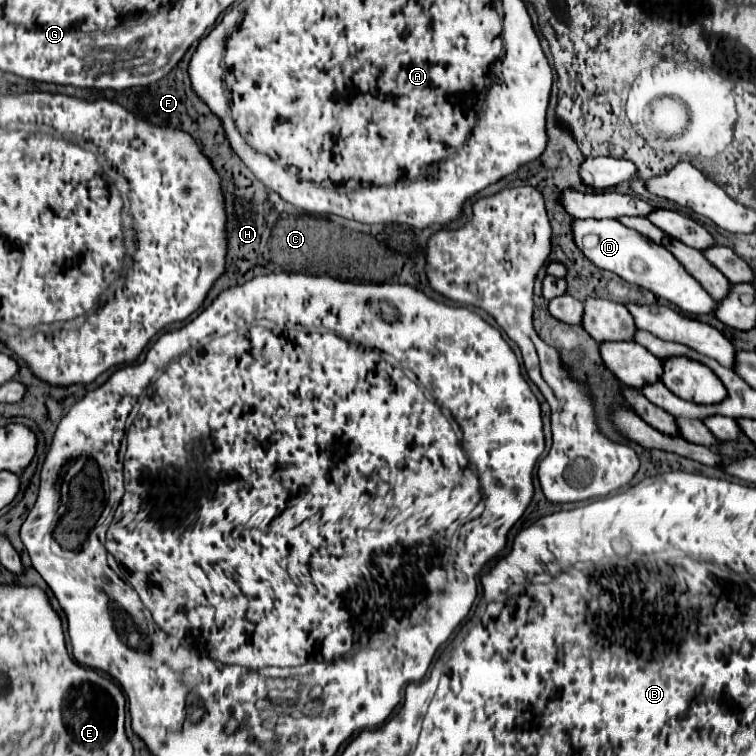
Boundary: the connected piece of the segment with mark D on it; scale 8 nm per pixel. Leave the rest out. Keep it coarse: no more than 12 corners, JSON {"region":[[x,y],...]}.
{"region":[[609,219],[573,221],[599,269],[687,315],[717,301],[649,237]]}

